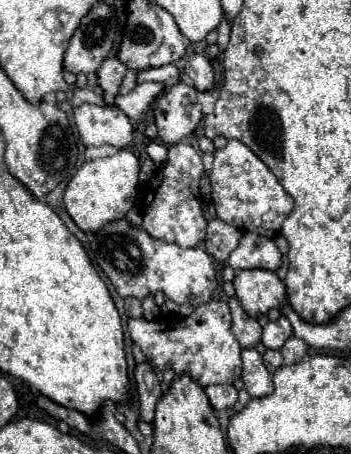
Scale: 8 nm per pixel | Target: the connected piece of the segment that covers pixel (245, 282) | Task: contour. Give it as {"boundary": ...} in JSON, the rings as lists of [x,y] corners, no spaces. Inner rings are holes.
{"boundary":[[[242,270],[234,278],[234,288],[240,306],[252,318],[268,314],[268,310],[286,302],[284,282],[272,270]]]}

